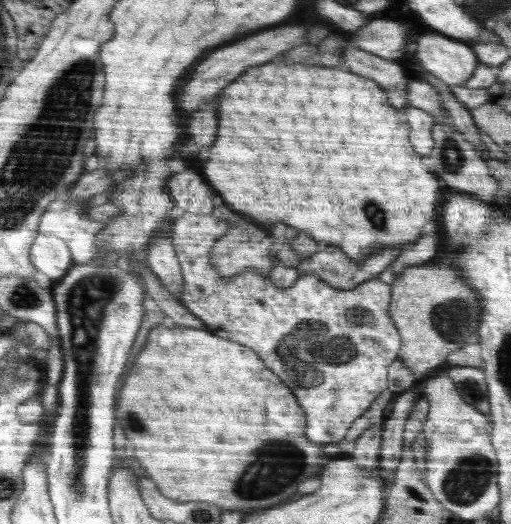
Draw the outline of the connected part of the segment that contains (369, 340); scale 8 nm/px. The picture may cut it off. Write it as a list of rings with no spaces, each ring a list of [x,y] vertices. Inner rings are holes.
[[[184,212],[172,224],[172,244],[183,272],[184,290],[180,302],[198,317],[205,328],[216,336],[236,341],[250,347],[262,358],[263,364],[271,372],[280,376],[284,384],[300,400],[308,416],[308,438],[316,444],[336,444],[343,442],[348,428],[356,418],[360,418],[374,398],[388,386],[388,368],[398,358],[402,339],[398,335],[395,321],[390,319],[388,308],[391,302],[391,284],[370,279],[353,289],[335,288],[314,274],[299,276],[288,288],[280,288],[270,276],[256,272],[236,274],[234,278],[222,278],[218,270],[210,264],[210,247],[228,231],[228,222],[223,217],[209,214]]]

